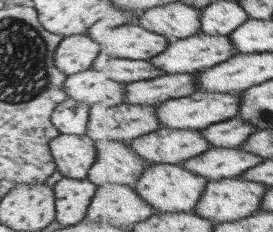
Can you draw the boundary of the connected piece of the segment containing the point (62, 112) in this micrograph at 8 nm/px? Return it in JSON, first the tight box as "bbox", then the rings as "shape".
{"bbox":[50,97,90,135],"shape":[[[67,97],[51,113],[50,123],[62,134],[84,135],[87,131],[90,107]]]}

